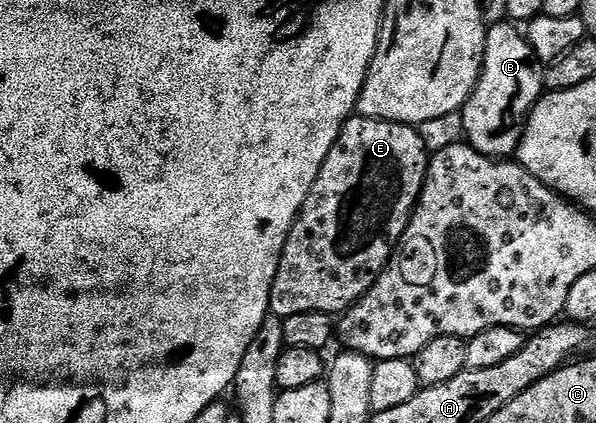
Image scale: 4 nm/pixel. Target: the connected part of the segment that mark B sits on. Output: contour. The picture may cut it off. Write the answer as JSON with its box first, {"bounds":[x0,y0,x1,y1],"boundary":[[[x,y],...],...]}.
{"bounds":[461,23,545,159],"boundary":[[[511,23],[492,24],[488,28],[483,70],[477,87],[461,110],[466,144],[492,159],[511,159],[518,154],[523,127],[545,92],[544,66],[526,36],[514,28],[518,29]]]}

